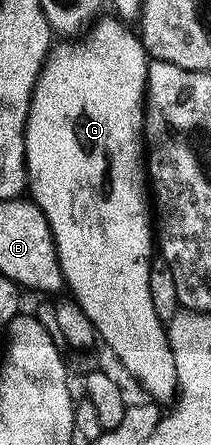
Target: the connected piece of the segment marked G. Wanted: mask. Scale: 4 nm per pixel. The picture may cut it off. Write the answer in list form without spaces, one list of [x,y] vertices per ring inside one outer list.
[[[116,17],[103,18],[88,31],[89,39],[79,43],[74,50],[69,46],[54,45],[49,51],[49,57],[45,59],[44,66],[41,67],[35,96],[29,101],[29,116],[25,119],[27,190],[32,201],[37,203],[37,207],[45,214],[45,219],[49,222],[53,242],[57,246],[57,259],[61,265],[64,285],[67,290],[69,286],[70,292],[74,294],[70,295],[80,306],[81,311],[89,317],[89,323],[93,325],[96,337],[115,350],[115,354],[119,356],[127,372],[150,394],[152,401],[158,404],[166,404],[165,402],[169,401],[172,403],[179,394],[175,356],[171,352],[166,323],[162,322],[155,312],[155,304],[151,304],[151,288],[149,287],[149,264],[155,254],[155,230],[151,225],[151,190],[147,185],[147,150],[143,145],[147,55],[144,46],[141,45],[140,37],[134,31],[132,34]]]

